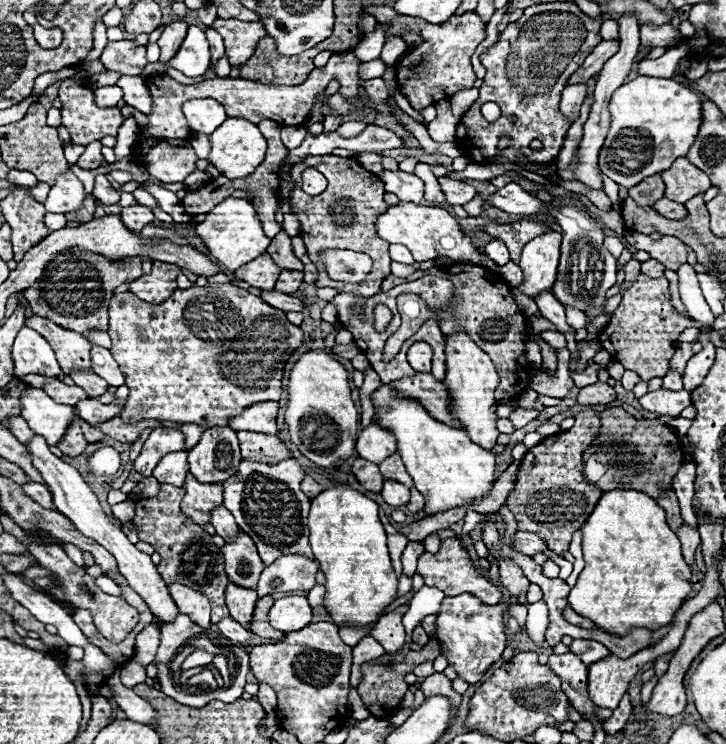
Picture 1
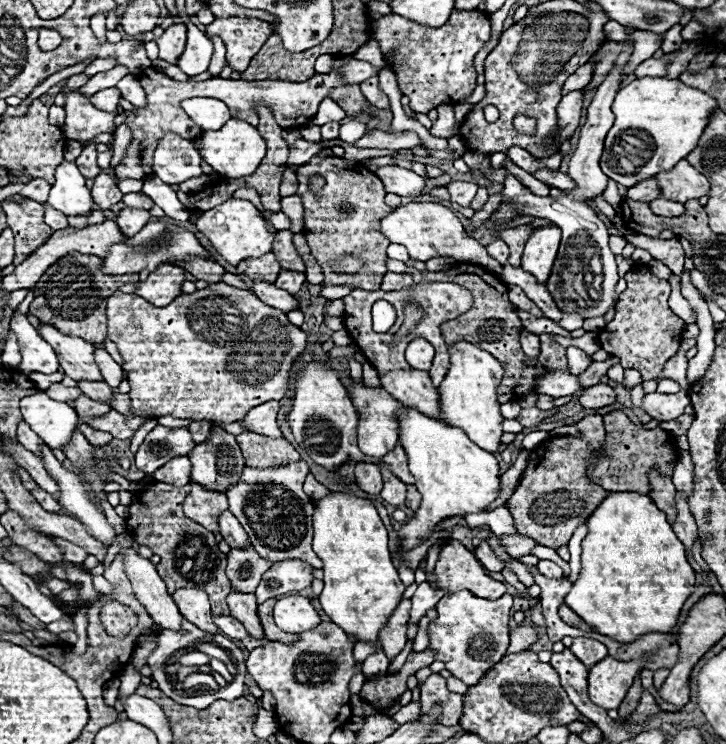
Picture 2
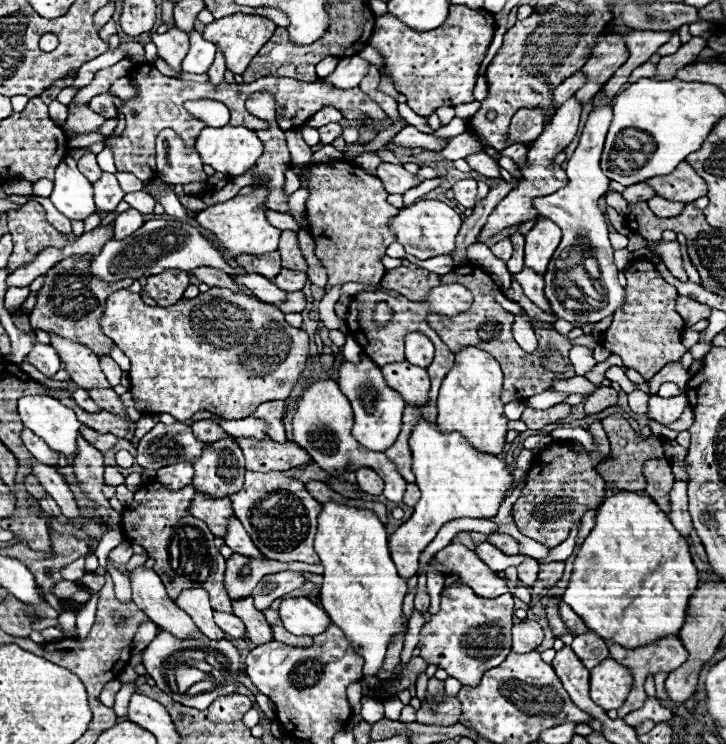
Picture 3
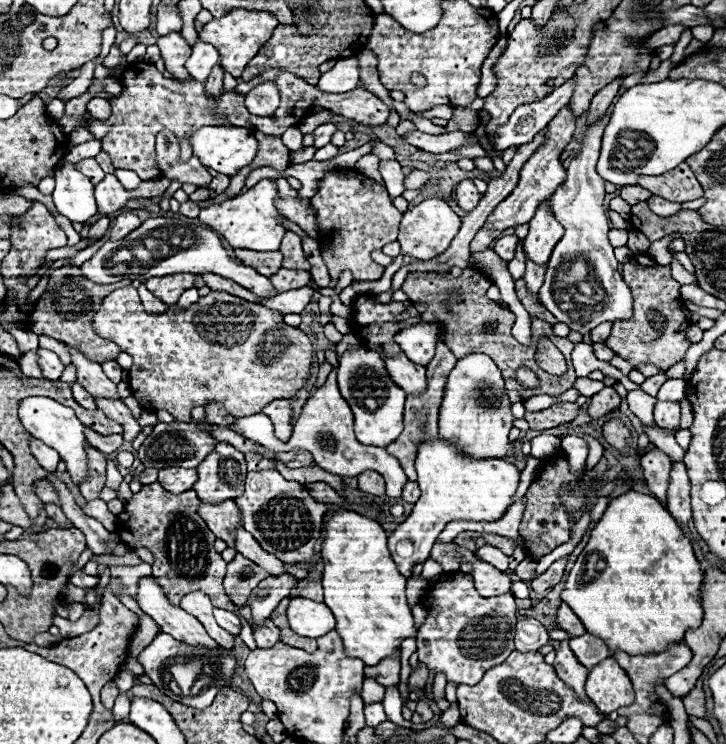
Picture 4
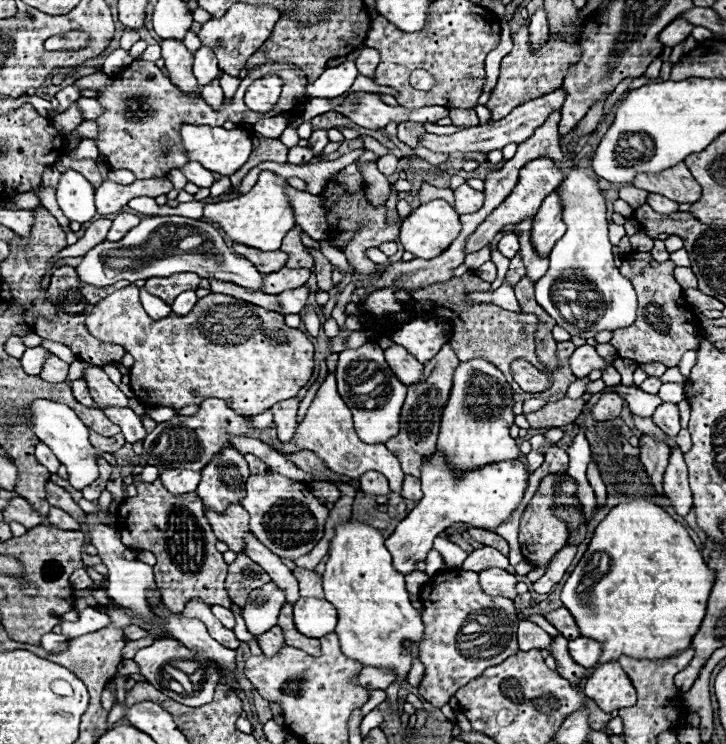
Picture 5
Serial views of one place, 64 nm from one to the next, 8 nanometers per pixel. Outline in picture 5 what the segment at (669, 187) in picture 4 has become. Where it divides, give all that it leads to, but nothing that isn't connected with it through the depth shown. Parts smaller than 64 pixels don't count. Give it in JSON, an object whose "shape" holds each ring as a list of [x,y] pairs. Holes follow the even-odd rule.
{"shape":[[[680,162],[660,174],[638,174],[634,186],[644,188],[652,194],[666,196],[674,202],[696,202],[700,198],[700,184],[694,180],[690,170]]]}

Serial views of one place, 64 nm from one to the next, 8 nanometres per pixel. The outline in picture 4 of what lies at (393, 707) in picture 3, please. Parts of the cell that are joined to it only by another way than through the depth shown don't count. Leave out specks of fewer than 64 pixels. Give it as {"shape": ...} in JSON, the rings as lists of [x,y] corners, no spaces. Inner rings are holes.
{"shape":[[[386,688],[386,698],[382,700],[382,704],[384,704],[384,710],[386,710],[386,718],[390,722],[406,724],[404,718],[402,718],[402,714],[400,714],[404,702],[402,702],[402,698],[400,698],[400,694],[398,694],[396,688]]]}

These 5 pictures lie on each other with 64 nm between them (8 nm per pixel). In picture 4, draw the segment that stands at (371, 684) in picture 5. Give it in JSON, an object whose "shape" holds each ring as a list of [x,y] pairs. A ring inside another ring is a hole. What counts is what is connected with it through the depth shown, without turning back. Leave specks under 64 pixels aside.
{"shape":[[[394,652],[380,666],[366,668],[366,678],[378,680],[382,686],[396,686],[400,682],[400,654]]]}

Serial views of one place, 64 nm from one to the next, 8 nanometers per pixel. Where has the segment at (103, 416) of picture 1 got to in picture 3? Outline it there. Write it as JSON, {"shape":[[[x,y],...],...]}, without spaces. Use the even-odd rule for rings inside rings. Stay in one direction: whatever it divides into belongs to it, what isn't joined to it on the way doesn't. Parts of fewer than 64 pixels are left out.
{"shape":[[[76,388],[74,390],[74,394],[72,394],[72,398],[76,400],[76,404],[80,406],[80,408],[84,408],[86,412],[100,412],[100,406],[88,396],[88,392],[86,390],[82,390],[82,388]]]}

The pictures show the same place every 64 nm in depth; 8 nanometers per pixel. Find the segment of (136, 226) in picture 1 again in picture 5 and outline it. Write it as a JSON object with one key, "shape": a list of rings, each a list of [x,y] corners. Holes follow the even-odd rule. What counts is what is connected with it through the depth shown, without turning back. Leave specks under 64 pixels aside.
{"shape":[[[126,212],[118,214],[118,216],[112,220],[112,228],[110,228],[110,232],[108,232],[108,240],[112,240],[112,242],[120,240],[120,238],[126,236],[128,230],[132,230],[138,222],[140,222],[140,218],[134,216],[134,214],[126,214]]]}

